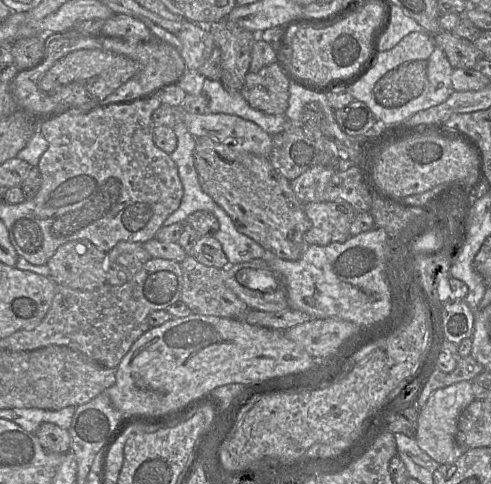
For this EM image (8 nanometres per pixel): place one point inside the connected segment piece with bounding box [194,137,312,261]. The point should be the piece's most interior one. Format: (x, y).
(260, 201)

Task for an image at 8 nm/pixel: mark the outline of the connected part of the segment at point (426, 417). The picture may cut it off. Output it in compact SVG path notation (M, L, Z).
M460 381L434 391L420 411L417 420L416 442L439 464L452 464L466 451L457 444L455 435L460 414L474 400L471 382Z

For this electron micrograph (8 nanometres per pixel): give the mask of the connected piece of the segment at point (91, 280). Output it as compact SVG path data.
M73 240L59 246L48 260L50 278L76 290L94 290L107 283L107 253L89 240Z

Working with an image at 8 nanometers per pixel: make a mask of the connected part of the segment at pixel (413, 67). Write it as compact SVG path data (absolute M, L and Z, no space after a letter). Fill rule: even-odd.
M410 60L388 71L373 87L377 103L396 108L417 98L427 83L427 66L427 60Z

